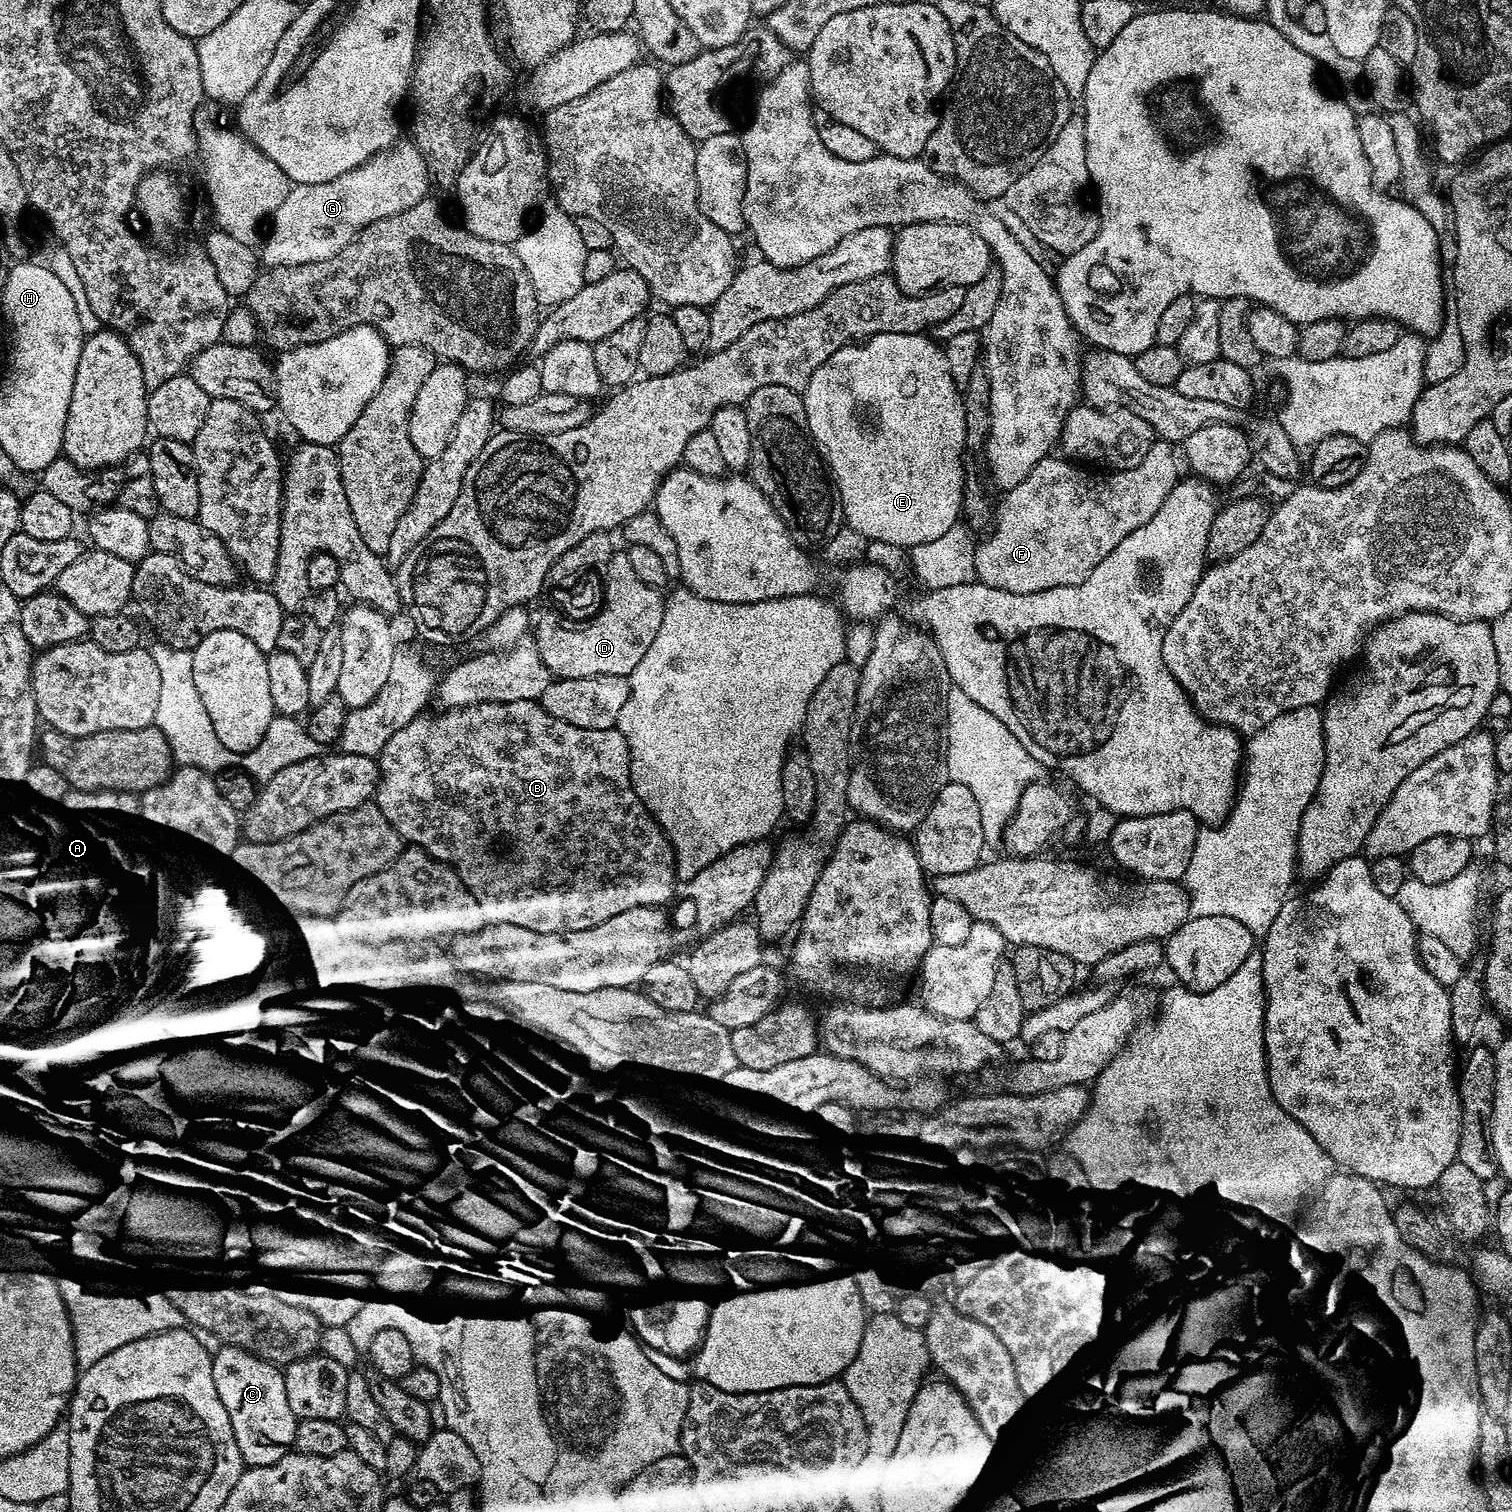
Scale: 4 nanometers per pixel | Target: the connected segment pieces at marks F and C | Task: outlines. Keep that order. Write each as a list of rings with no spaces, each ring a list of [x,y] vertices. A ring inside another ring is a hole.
[[[1157,439],[1150,446],[1150,454],[1146,454],[1138,466],[1119,470],[1089,470],[1071,459],[1048,455],[1018,486],[1003,493],[1004,501],[1001,504],[999,501],[995,509],[989,536],[976,544],[976,580],[1010,594],[1034,594],[1082,582],[1106,554],[1118,550],[1118,542],[1122,542],[1126,534],[1134,534],[1138,526],[1146,526],[1146,522],[1158,514],[1158,506],[1166,502],[1170,490],[1174,490],[1181,479],[1176,465],[1178,452],[1172,448],[1175,447],[1169,441]]]
[[[223,1346],[216,1355],[213,1355],[212,1369],[218,1398],[222,1398],[222,1406],[226,1406],[226,1414],[230,1414],[234,1442],[238,1442],[238,1450],[245,1465],[249,1468],[257,1468],[278,1462],[278,1458],[282,1458],[295,1445],[298,1423],[294,1410],[290,1410],[290,1402],[286,1402],[286,1382],[283,1371],[269,1360],[263,1360],[252,1352],[247,1352],[245,1348],[231,1346]]]

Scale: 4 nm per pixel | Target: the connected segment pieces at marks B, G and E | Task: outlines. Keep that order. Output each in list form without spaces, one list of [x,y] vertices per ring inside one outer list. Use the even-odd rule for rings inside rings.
[[[534,700],[522,702],[486,702],[475,708],[449,708],[439,713],[441,716],[428,717],[428,714],[415,716],[402,730],[386,742],[380,751],[380,784],[376,787],[374,802],[386,814],[386,822],[398,830],[401,841],[421,848],[436,860],[455,867],[460,881],[478,898],[482,914],[489,924],[509,924],[523,926],[525,930],[538,930],[538,934],[558,934],[574,930],[590,930],[590,926],[599,926],[625,910],[634,910],[638,906],[659,908],[667,905],[667,900],[676,892],[676,855],[672,853],[672,844],[664,835],[664,829],[648,813],[646,806],[632,788],[630,778],[630,754],[626,738],[614,727],[605,732],[586,730],[546,714],[544,707]]]
[[[397,142],[390,148],[372,156],[362,166],[342,174],[338,178],[330,178],[330,182],[317,184],[298,184],[289,187],[286,198],[282,198],[282,206],[278,206],[270,217],[272,229],[267,229],[262,240],[258,256],[264,268],[278,266],[302,266],[306,262],[326,262],[326,258],[334,258],[354,242],[354,238],[366,226],[378,222],[382,218],[390,218],[394,214],[402,214],[402,210],[410,210],[410,206],[418,206],[418,202],[429,199],[430,177],[428,164],[424,155],[416,148],[415,143]]]
[[[878,334],[870,336],[863,342],[849,342],[844,347],[830,354],[810,378],[808,385],[802,389],[808,430],[835,483],[836,493],[840,495],[844,522],[847,527],[858,530],[869,542],[876,540],[880,544],[893,544],[896,548],[910,550],[915,544],[931,542],[950,530],[961,519],[964,506],[964,472],[963,456],[966,456],[964,439],[966,438],[966,418],[964,417],[964,397],[961,389],[956,387],[954,378],[946,366],[946,358],[939,343],[933,342],[924,334]]]

